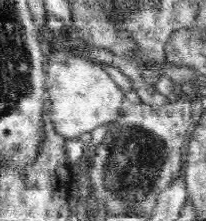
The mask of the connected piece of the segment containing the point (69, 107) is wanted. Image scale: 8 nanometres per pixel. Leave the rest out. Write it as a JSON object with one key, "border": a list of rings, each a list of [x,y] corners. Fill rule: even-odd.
{"border":[[[56,47],[48,60],[47,65],[44,65],[46,93],[49,95],[48,115],[55,131],[65,140],[79,138],[82,133],[93,133],[93,129],[100,125],[112,125],[123,115],[122,105],[126,101],[123,91],[101,64]]]}

